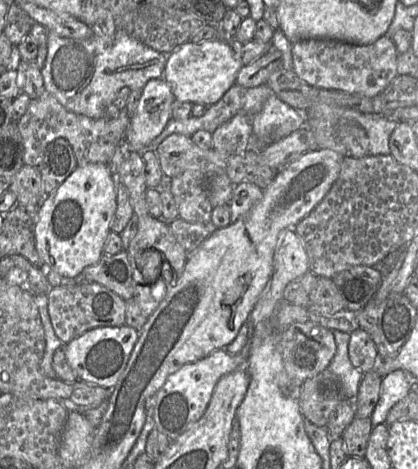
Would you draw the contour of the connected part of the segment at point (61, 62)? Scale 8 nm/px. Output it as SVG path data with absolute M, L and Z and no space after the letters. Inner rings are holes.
M118 26L114 38L93 35L89 39L75 40L60 37L52 31L48 31L47 55L40 71L46 91L67 110L90 118L103 118L106 117L106 108L113 104L118 92L123 87L142 90L149 80L162 78L166 61L166 54L149 48Z

